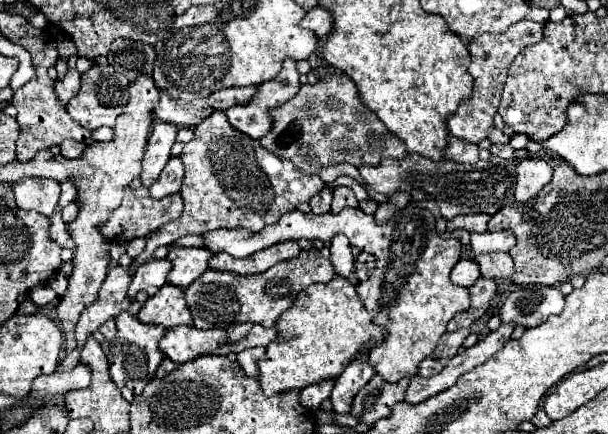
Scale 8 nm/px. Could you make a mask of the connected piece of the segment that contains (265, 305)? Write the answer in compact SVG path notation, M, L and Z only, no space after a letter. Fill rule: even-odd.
M314 249L314 251L302 251L298 257L282 261L274 267L270 267L264 273L258 275L236 275L236 273L224 273L216 269L206 269L190 287L186 287L186 303L194 317L194 327L198 329L228 329L234 323L260 323L264 327L274 327L280 315L290 309L294 299L302 289L306 289L312 283L330 283L334 279L336 271L330 263L330 251Z

